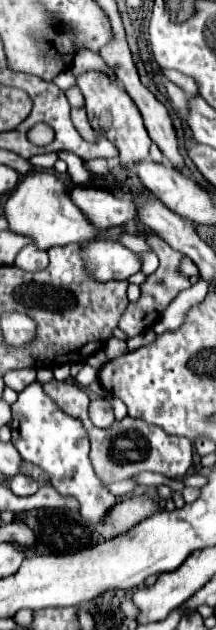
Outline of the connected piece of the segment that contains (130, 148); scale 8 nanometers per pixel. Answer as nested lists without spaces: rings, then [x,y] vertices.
[[[85,71],[85,73],[77,75],[77,87],[81,89],[81,93],[85,97],[85,109],[89,113],[89,123],[95,129],[95,113],[97,113],[97,119],[101,119],[99,131],[103,135],[107,135],[107,139],[111,139],[111,143],[115,143],[115,147],[119,149],[121,165],[127,167],[127,165],[147,159],[151,139],[145,131],[141,113],[135,107],[135,103],[131,101],[131,97],[127,95],[127,91],[117,81],[113,81],[109,75],[101,73],[101,71]]]

